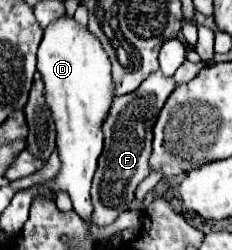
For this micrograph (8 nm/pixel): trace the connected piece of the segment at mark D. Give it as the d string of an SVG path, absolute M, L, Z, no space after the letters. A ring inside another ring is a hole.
M62 16L46 26L44 38L38 48L38 72L44 82L44 100L52 112L54 124L56 124L56 150L60 156L60 170L52 180L46 180L36 186L44 186L50 190L62 190L70 196L74 212L82 220L92 218L92 202L90 202L90 182L94 178L98 158L104 148L104 134L102 124L110 112L112 100L114 100L114 80L110 74L110 58L106 56L100 40L82 24L78 24L70 16Z

